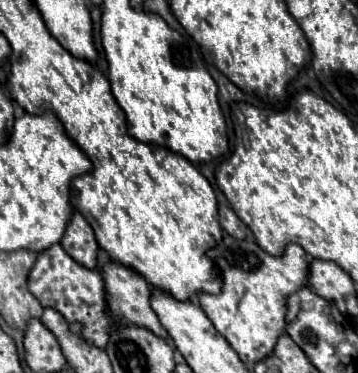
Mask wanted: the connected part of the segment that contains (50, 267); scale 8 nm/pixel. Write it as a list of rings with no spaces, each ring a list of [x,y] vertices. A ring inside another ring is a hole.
[[[55,243],[37,255],[37,261],[27,277],[27,287],[39,299],[39,303],[43,307],[57,309],[69,323],[81,321],[85,325],[81,337],[85,337],[89,343],[93,343],[101,349],[107,345],[107,327],[111,323],[115,323],[117,319],[107,315],[105,285],[103,285],[103,277],[99,271],[93,271],[93,269],[87,269],[87,267],[75,263],[61,249],[61,245]]]

